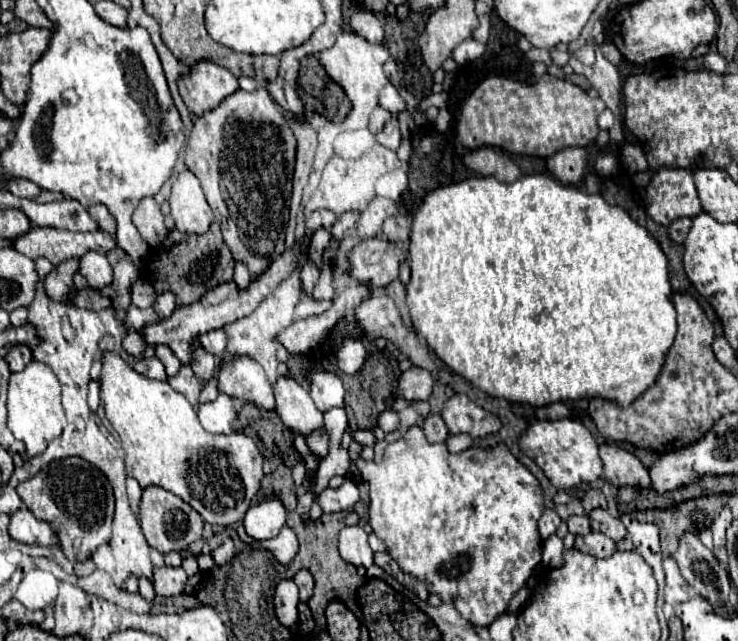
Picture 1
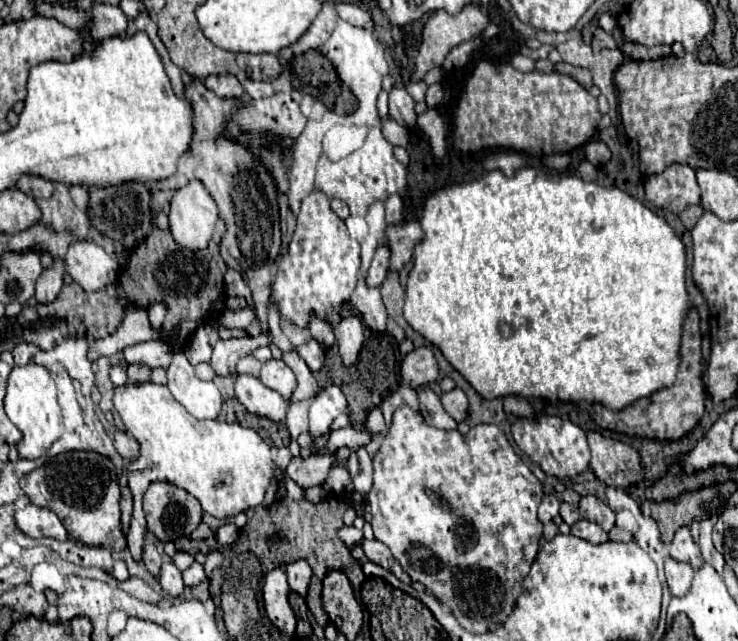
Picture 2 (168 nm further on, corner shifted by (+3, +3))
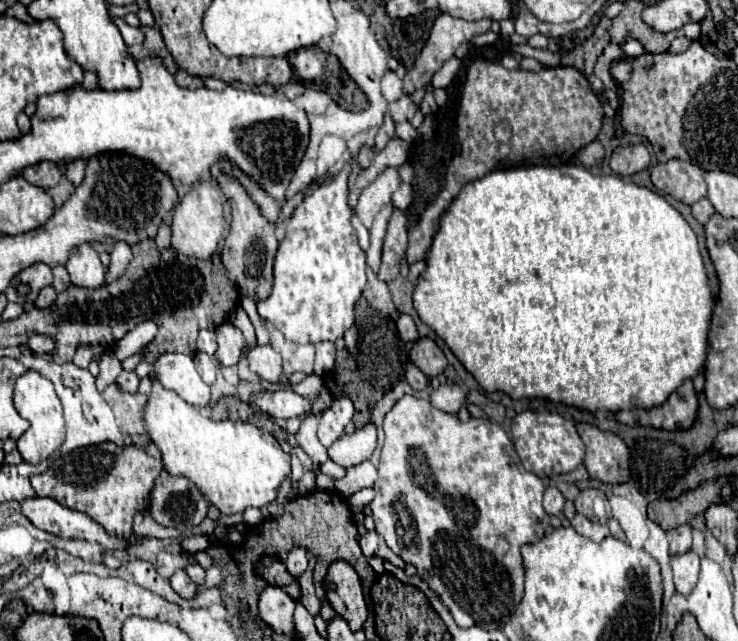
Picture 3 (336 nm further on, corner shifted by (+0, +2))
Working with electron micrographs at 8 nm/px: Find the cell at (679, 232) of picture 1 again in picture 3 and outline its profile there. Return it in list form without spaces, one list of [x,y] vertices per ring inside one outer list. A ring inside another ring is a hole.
[[[707,198],[697,200],[691,208],[693,208],[693,216],[695,216],[701,224],[705,224],[705,222],[711,218],[711,214],[715,214],[715,208],[713,208],[713,204],[711,204]]]

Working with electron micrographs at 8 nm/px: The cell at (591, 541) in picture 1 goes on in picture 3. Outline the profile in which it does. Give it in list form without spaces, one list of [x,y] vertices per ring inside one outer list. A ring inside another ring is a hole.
[[[575,514],[575,518],[571,520],[571,526],[573,526],[579,534],[583,534],[583,536],[595,540],[595,542],[601,542],[601,540],[609,534],[607,524],[591,522],[591,520],[587,520],[587,516],[583,516],[583,514]]]

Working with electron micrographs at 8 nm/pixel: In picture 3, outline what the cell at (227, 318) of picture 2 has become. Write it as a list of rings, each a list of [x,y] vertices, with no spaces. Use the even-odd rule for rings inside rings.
[[[345,166],[339,176],[331,182],[315,188],[305,200],[295,208],[285,238],[279,242],[273,267],[273,292],[265,302],[257,302],[257,312],[261,318],[275,324],[283,336],[299,344],[317,344],[323,340],[335,342],[353,326],[355,304],[367,282],[365,278],[365,252],[357,244],[355,230],[351,226],[351,210],[347,206],[347,178],[351,168]]]

